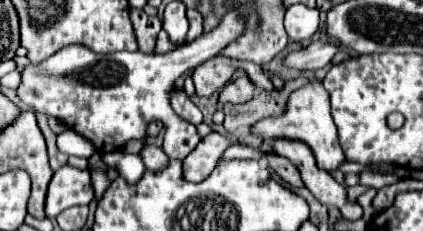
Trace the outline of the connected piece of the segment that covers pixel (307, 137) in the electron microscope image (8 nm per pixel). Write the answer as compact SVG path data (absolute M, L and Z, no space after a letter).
M321 79L309 81L305 87L291 93L287 99L285 111L279 117L267 117L267 119L259 121L257 125L253 125L253 131L263 135L265 141L273 139L273 137L289 137L289 139L299 139L299 141L307 143L311 147L311 151L315 153L317 165L325 171L337 171L339 165L345 161L339 141L337 141L337 129L335 129L331 113L329 113L329 93L323 87Z

